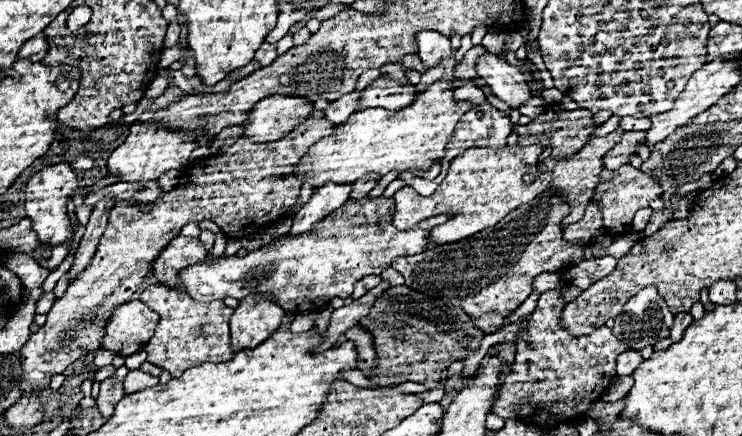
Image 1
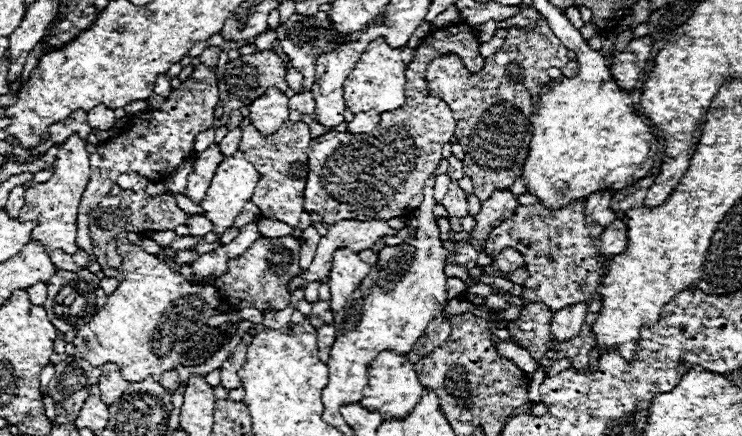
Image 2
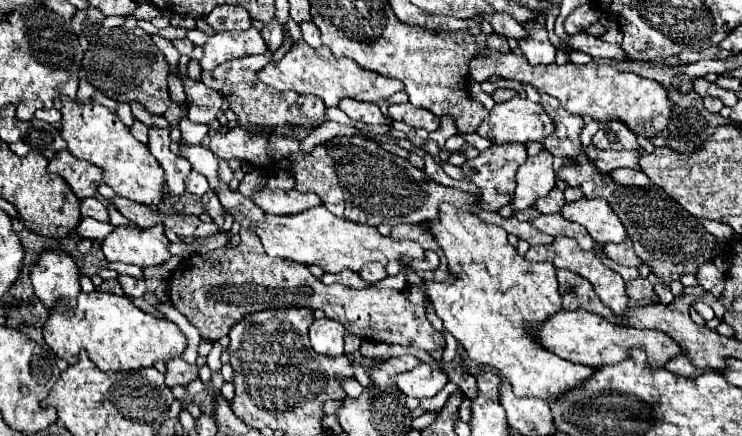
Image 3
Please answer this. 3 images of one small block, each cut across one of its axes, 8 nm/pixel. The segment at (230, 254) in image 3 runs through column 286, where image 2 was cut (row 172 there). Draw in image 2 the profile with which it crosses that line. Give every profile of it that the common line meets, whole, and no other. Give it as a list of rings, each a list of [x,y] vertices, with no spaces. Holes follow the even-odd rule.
[[[286,120],[278,132],[270,136],[262,136],[252,124],[248,124],[242,132],[240,150],[246,160],[254,164],[260,172],[260,182],[252,196],[252,202],[260,208],[262,218],[280,220],[288,226],[296,226],[300,222],[300,214],[304,212],[304,184],[308,176],[308,146],[310,146],[310,130],[308,124],[298,120]]]

